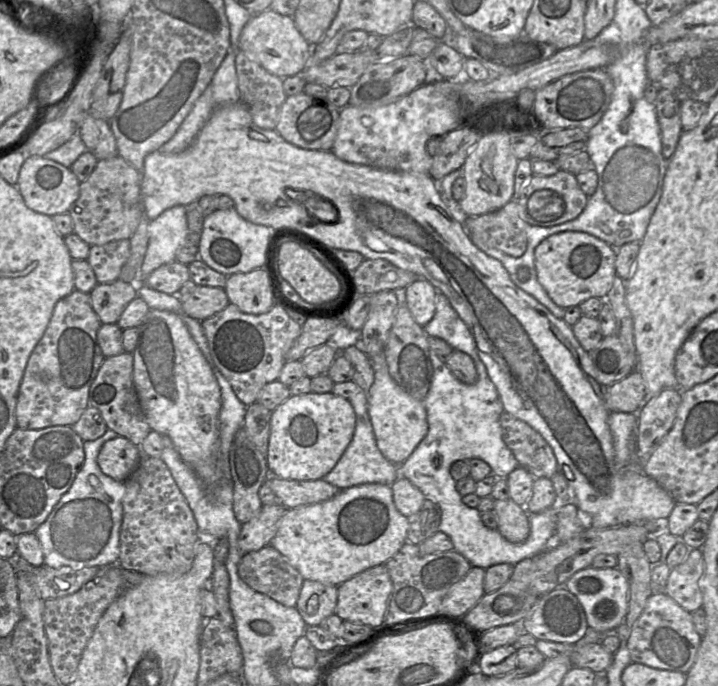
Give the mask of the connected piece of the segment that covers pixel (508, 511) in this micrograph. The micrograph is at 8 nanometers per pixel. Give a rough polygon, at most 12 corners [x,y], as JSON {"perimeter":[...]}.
{"perimeter":[[511,498],[494,499],[498,531],[511,543],[530,534],[525,507]]}

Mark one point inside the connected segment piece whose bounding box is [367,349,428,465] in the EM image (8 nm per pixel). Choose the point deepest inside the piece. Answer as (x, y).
(399, 420)

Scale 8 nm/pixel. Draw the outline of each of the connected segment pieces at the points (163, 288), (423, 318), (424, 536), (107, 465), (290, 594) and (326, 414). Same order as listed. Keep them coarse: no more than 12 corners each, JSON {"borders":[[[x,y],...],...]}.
{"borders":[[[173,261],[154,270],[145,284],[178,295],[188,265]],[[425,278],[406,287],[406,306],[422,327],[435,315],[437,292]],[[426,498],[410,520],[408,542],[419,545],[440,531],[441,509]],[[118,436],[102,445],[97,464],[125,482],[143,457],[139,446]],[[271,545],[244,554],[249,588],[296,607],[305,581]],[[329,393],[271,413],[270,476],[323,479],[356,414]]]}

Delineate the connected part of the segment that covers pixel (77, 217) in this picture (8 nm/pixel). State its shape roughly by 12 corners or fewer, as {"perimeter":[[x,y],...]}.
{"perimeter":[[98,160],[67,213],[89,246],[130,239],[141,173]]}

